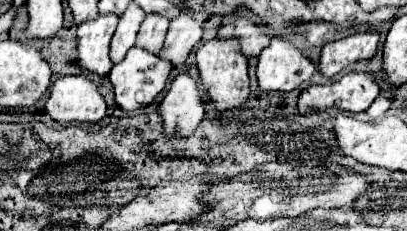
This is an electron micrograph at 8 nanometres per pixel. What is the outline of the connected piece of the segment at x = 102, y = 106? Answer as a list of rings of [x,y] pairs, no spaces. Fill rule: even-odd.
[[[60,76],[46,102],[50,118],[66,122],[98,122],[106,116],[106,102],[96,82],[86,76]]]

